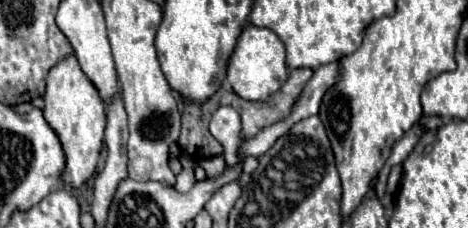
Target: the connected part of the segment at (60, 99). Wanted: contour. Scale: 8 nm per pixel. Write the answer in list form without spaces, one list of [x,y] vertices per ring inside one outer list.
[[[73,54],[65,56],[49,70],[47,92],[43,98],[45,98],[43,116],[49,122],[49,126],[57,132],[57,136],[63,144],[65,156],[67,156],[63,178],[73,188],[79,188],[93,176],[93,172],[97,168],[99,152],[103,146],[103,132],[105,132],[105,124],[107,124],[105,102],[101,100],[97,88],[91,84],[87,74],[81,70],[81,66]]]

